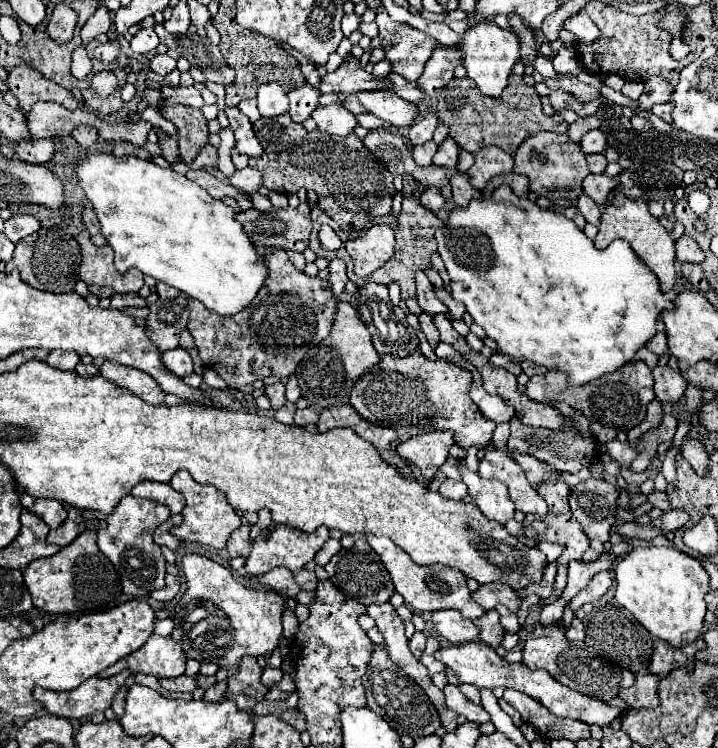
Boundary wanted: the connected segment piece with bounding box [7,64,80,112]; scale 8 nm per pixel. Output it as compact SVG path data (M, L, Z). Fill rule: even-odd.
M31 64L15 66L7 76L7 88L19 100L23 112L27 112L39 100L59 102L67 110L75 110L80 107L80 102L78 101L77 104L71 92L67 92L59 84L47 80Z

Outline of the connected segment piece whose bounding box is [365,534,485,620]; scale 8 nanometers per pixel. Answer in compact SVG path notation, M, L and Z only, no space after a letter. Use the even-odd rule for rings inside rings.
M365 534L365 540L381 556L381 562L385 564L387 572L391 574L395 590L405 598L405 604L411 610L435 612L435 610L443 610L443 608L455 608L455 610L459 610L469 620L475 620L481 614L485 614L485 610L475 600L471 600L471 592L467 588L467 580L465 580L465 576L457 568L449 568L449 566L441 566L441 564L419 566L419 564L415 564L409 558L407 552L403 552L397 544L393 544L385 536Z

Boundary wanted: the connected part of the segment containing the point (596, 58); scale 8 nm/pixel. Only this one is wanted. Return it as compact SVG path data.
M589 2L585 6L591 20L601 30L601 36L593 44L577 44L577 52L583 60L583 66L587 72L593 74L619 74L625 80L645 80L653 74L663 74L673 84L679 80L679 72L691 62L691 58L683 62L675 62L669 56L669 44L671 44L671 32L663 30L659 26L659 14L645 14L645 16L633 16L627 12L621 12L613 6L601 4L601 2Z

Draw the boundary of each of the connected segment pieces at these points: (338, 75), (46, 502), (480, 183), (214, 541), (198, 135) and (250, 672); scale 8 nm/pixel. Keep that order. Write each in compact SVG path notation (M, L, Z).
M349 56L335 72L329 72L321 78L319 90L327 92L357 92L357 90L381 90L389 88L391 82L387 78L375 78L365 72L357 58Z
M23 496L21 504L27 510L35 512L41 520L45 520L49 524L49 528L57 528L67 516L67 510L55 498L27 498L27 496Z
M485 146L475 154L475 164L467 170L469 182L473 188L483 190L487 182L497 176L513 170L513 158L497 146Z
M179 470L175 472L173 480L169 482L177 492L181 492L185 496L185 508L181 512L183 522L179 526L171 528L171 534L179 540L189 540L189 542L199 542L199 544L207 544L213 548L225 548L225 542L229 538L229 534L239 528L241 518L239 514L231 508L231 504L225 500L225 494L219 492L215 486L205 486L205 484L197 484L189 472Z
M163 106L161 116L165 120L171 120L177 130L179 130L179 152L183 162L191 164L195 160L195 156L199 154L199 150L207 144L207 120L203 116L203 112L199 108L191 108L191 106Z
M245 656L237 668L237 672L227 680L227 700L233 700L237 708L251 712L257 702L261 702L267 694L267 688L261 684L263 668L257 664L255 656Z

